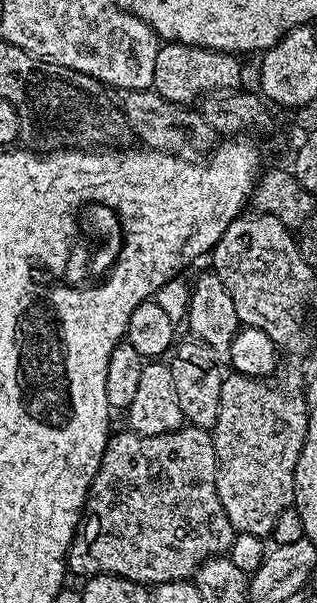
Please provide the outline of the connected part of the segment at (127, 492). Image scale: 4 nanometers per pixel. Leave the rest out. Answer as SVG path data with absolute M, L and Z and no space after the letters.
M190 423L169 431L165 435L141 436L140 433L124 431L116 432L107 438L107 446L101 455L101 463L97 467L97 475L87 492L87 501L83 505L83 512L75 537L67 552L67 568L79 579L96 577L98 573L113 573L117 577L127 577L131 581L138 581L141 585L154 587L166 581L185 581L194 578L196 569L203 561L210 557L226 554L230 550L236 532L233 523L229 523L229 515L225 515L225 507L221 507L221 499L217 495L217 459L215 458L215 443L212 434L205 429L199 429Z

